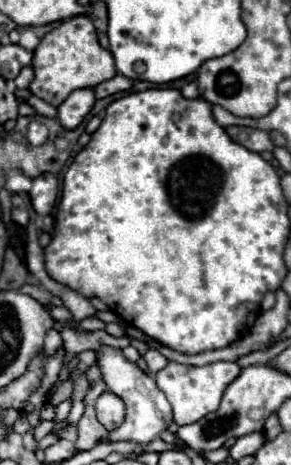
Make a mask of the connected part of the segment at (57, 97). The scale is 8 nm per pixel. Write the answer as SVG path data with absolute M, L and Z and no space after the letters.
M74 16L48 32L34 50L32 68L34 80L28 86L30 92L52 106L60 106L76 88L94 88L116 74L114 58L98 44L96 30L88 16Z

